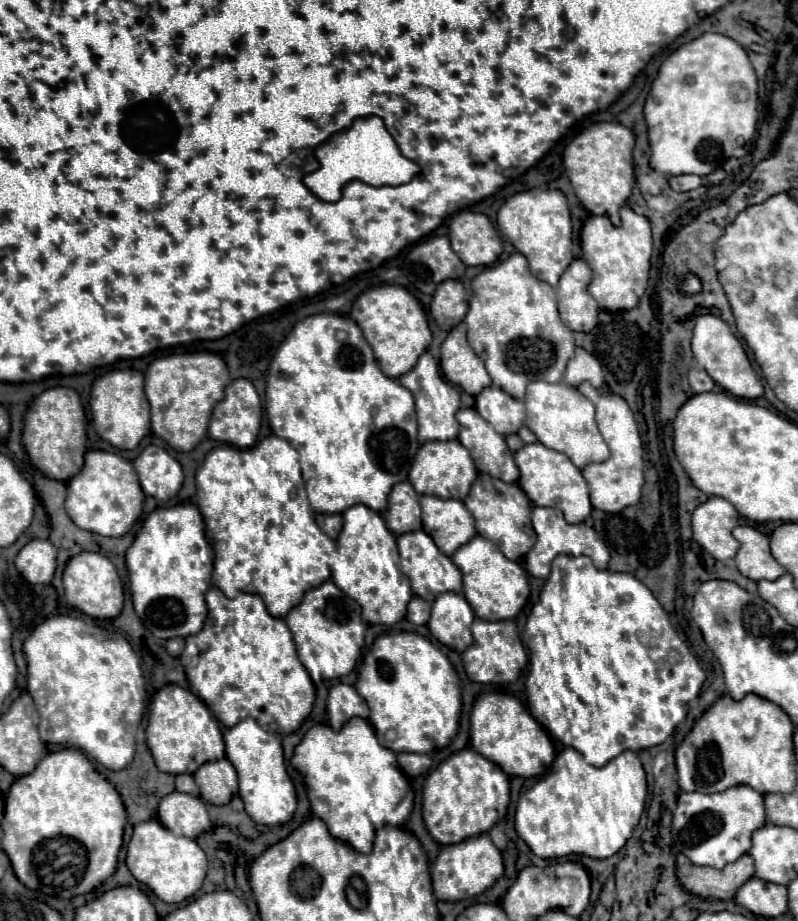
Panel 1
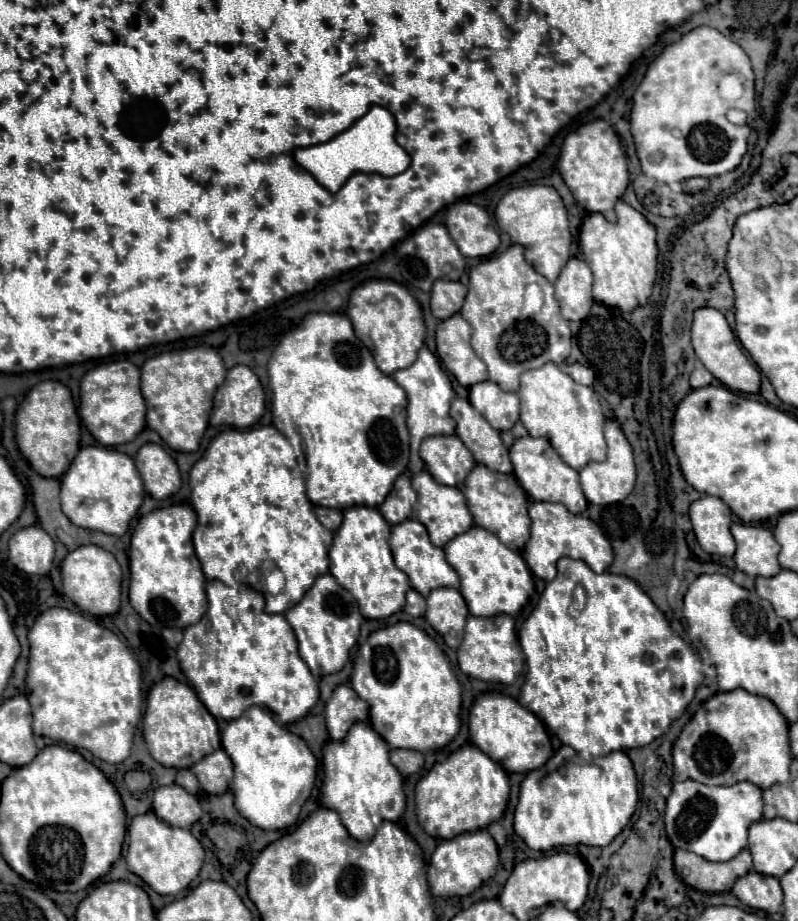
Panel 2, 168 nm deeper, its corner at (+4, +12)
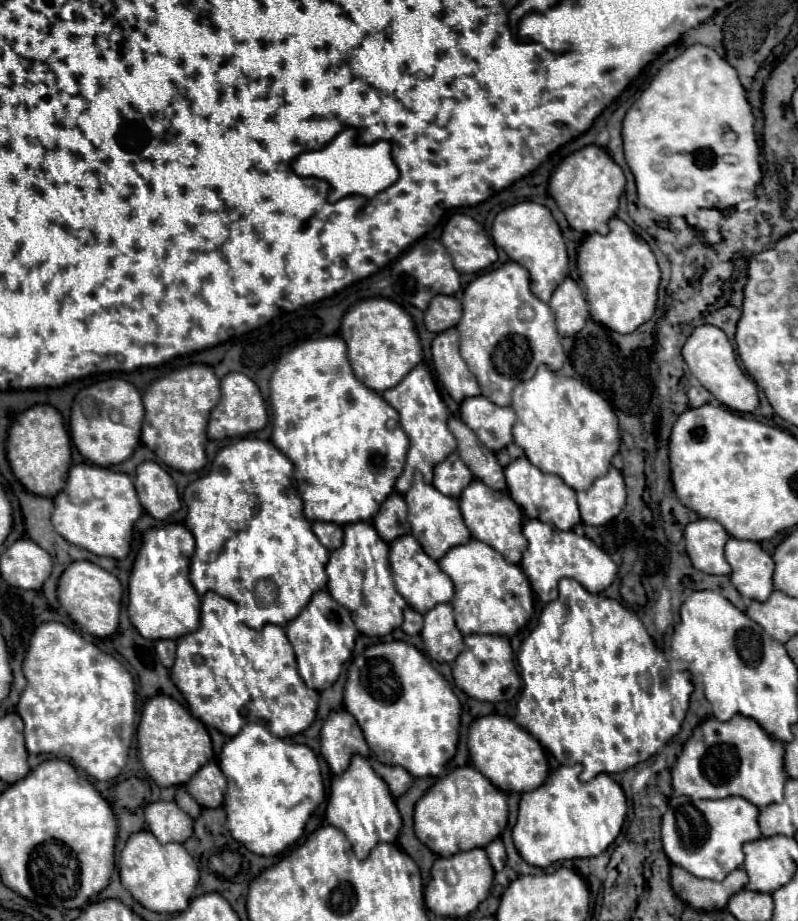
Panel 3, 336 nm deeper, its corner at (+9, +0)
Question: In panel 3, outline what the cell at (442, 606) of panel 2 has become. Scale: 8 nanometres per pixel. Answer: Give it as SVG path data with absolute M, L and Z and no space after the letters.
M440 603L424 615L424 629L420 635L424 652L435 662L452 663L462 651L462 633L454 623L454 611L448 603Z

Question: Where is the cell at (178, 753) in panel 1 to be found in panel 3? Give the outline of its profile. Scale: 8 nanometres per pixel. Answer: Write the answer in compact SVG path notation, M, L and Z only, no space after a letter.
M156 695L146 703L138 725L138 749L144 771L160 787L188 783L190 777L214 757L206 727L170 695Z

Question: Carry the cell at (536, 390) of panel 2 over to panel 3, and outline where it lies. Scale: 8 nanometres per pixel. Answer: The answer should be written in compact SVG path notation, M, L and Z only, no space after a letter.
M540 365L536 375L528 381L522 381L512 391L512 409L516 413L516 425L514 425L514 443L520 445L530 459L532 465L536 465L544 473L552 473L564 479L568 487L574 491L588 489L598 477L602 477L612 461L612 455L618 451L620 437L618 437L618 421L612 413L608 401L598 395L596 391L590 391L580 381L570 377L558 377L552 373L546 365Z

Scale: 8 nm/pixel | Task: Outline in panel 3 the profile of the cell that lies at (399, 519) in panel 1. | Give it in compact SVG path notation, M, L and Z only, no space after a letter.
M392 493L384 503L382 509L378 511L378 515L374 517L374 527L378 529L378 535L390 543L400 535L410 533L410 525L408 525L408 509L406 509L406 501L400 493Z

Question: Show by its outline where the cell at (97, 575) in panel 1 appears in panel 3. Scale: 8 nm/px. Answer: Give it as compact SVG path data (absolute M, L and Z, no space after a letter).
M74 561L66 567L58 581L58 601L62 609L74 619L74 623L94 635L94 637L110 637L118 629L118 615L120 615L120 599L122 599L122 585L120 581L92 561Z

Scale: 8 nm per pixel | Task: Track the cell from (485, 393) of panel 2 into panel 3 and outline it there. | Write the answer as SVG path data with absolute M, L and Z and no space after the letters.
M478 395L462 401L460 417L490 451L500 451L512 443L512 427L516 423L512 407L498 407Z

